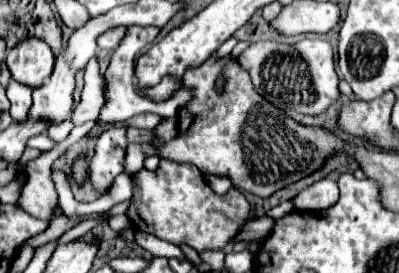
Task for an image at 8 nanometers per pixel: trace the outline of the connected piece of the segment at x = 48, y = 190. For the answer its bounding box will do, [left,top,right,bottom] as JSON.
[16,121,95,220]

